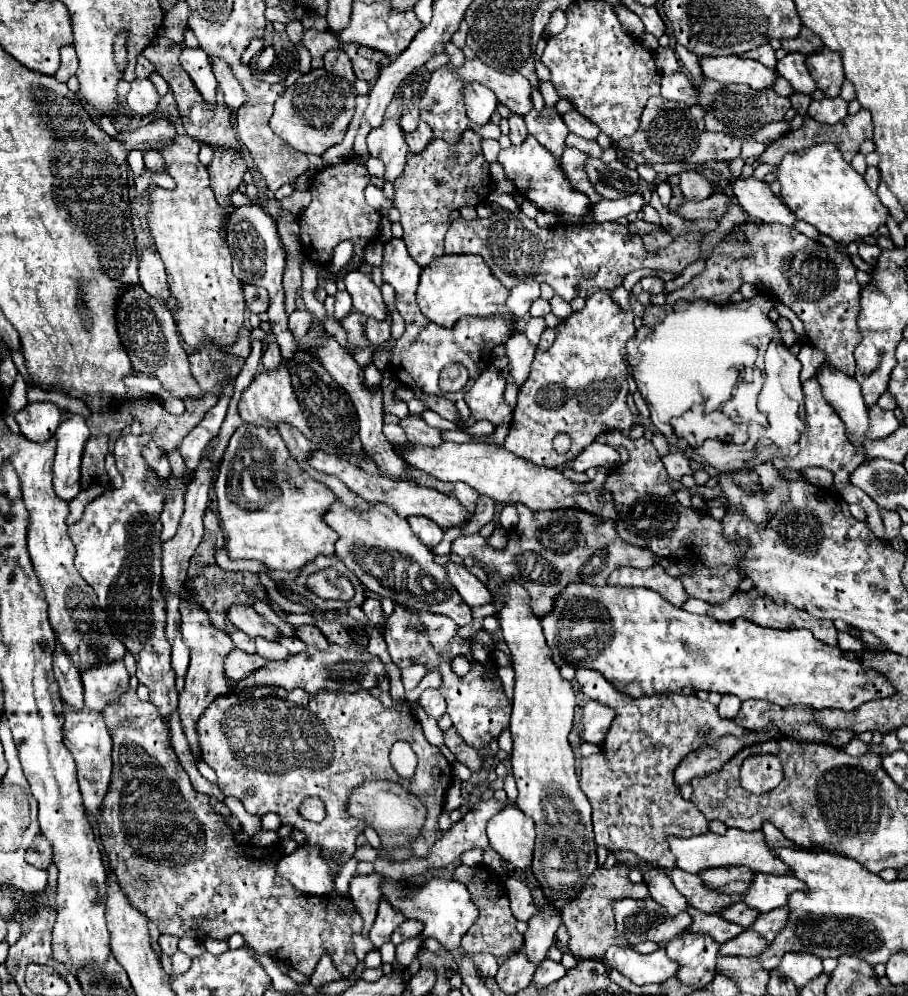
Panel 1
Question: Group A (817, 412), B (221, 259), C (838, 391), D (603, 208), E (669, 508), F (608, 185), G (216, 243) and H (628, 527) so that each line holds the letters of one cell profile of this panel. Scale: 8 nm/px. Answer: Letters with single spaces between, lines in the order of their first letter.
A
B G
C
D
E H
F

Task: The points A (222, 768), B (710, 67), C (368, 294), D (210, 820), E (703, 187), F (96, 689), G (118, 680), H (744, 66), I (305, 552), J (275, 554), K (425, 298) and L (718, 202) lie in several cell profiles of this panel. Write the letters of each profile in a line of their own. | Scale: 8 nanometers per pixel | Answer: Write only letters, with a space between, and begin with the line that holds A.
A
B H
C
D
E
F G
I J
K
L

